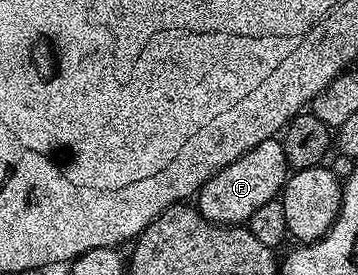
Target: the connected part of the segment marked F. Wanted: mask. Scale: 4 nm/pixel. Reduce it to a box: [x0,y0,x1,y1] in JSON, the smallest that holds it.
[195,138,291,224]

